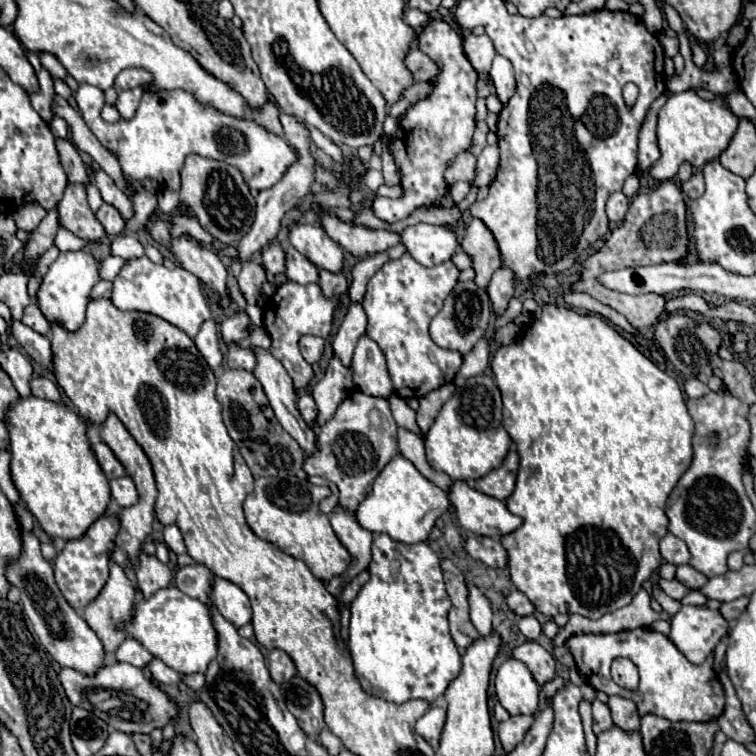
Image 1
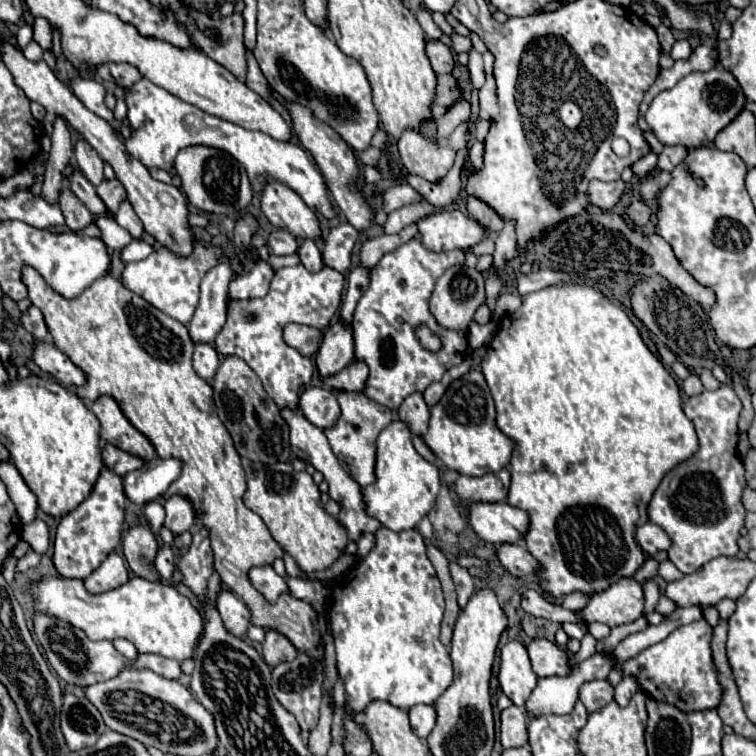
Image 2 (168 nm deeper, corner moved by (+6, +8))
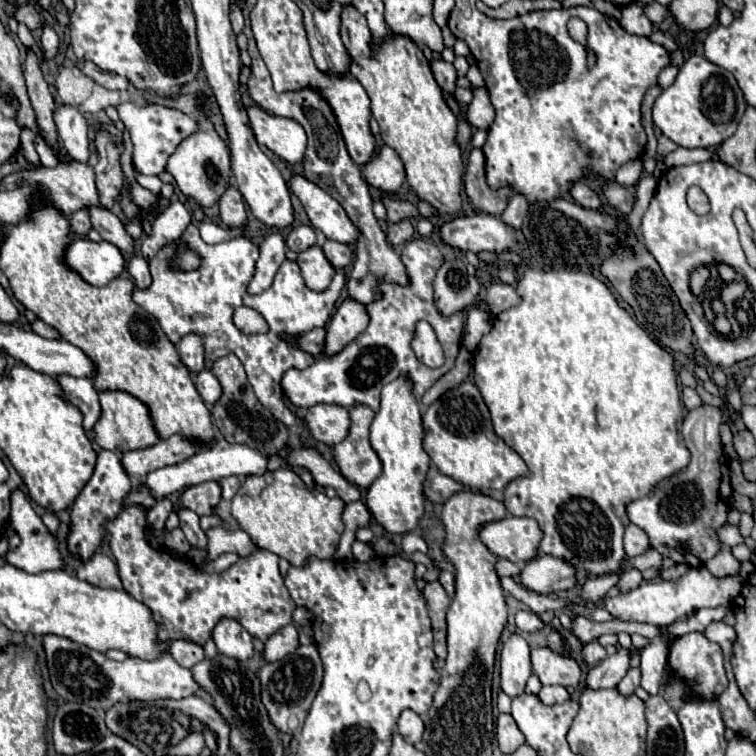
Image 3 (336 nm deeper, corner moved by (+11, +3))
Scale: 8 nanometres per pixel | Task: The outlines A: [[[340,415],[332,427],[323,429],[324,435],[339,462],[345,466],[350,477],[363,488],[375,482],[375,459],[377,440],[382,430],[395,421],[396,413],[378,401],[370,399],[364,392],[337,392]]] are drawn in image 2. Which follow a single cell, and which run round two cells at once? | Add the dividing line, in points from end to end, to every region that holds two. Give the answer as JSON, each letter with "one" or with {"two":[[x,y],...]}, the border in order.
{"A":"one"}

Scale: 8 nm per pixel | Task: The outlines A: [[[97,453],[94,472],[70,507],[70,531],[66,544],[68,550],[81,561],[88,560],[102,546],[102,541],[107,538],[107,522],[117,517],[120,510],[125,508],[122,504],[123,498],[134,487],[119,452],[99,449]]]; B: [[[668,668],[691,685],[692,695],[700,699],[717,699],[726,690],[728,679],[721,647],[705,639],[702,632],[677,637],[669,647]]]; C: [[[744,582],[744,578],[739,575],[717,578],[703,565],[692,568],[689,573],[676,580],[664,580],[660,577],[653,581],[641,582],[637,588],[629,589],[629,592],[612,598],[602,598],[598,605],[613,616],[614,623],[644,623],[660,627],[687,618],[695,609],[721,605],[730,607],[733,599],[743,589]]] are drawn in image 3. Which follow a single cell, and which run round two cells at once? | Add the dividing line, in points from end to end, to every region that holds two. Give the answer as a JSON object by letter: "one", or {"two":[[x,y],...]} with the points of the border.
{"A":"one","B":"one","C":"one"}

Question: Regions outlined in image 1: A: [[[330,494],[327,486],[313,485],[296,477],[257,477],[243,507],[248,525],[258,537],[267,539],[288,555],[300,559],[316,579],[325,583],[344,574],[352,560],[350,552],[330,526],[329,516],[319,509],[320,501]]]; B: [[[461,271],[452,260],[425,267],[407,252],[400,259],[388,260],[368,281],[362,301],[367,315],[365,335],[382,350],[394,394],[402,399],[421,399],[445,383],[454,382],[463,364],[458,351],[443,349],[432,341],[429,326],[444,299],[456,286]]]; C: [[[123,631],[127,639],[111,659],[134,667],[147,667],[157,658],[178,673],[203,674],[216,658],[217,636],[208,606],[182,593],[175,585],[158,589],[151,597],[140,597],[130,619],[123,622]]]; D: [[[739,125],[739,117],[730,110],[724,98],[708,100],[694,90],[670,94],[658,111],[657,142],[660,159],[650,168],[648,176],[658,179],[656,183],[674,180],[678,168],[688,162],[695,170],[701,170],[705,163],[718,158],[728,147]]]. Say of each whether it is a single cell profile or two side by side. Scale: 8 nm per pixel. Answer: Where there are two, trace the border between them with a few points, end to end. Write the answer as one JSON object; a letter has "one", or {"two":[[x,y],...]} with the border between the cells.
{"A":"one","B":"one","C":{"two":[[127,636],[135,638],[154,658]]},"D":"one"}

